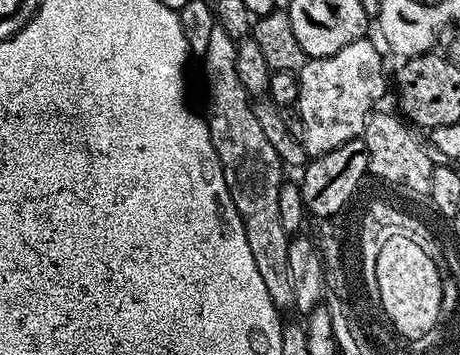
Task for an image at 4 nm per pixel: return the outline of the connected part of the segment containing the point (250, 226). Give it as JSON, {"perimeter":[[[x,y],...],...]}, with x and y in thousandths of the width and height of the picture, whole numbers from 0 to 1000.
{"perimeter":[[[467,59],[459,76],[450,149],[437,158],[446,251],[441,332],[459,375],[461,408],[476,442],[496,538],[530,628],[537,690],[570,775],[572,803],[580,806],[580,825],[602,873],[630,873],[641,856],[626,738],[633,668],[615,645],[607,608],[607,532],[620,513],[620,468],[554,330],[546,273],[513,203],[513,158],[513,113],[496,104],[485,76]]]}

